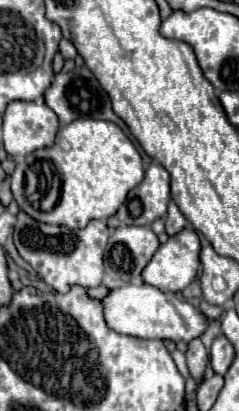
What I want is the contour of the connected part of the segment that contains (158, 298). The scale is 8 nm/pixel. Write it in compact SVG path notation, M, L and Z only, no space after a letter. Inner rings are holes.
M123 285L111 289L103 299L103 317L107 327L121 335L133 335L141 339L171 339L191 341L207 329L207 319L191 303L181 301L175 293L163 293L151 285Z

